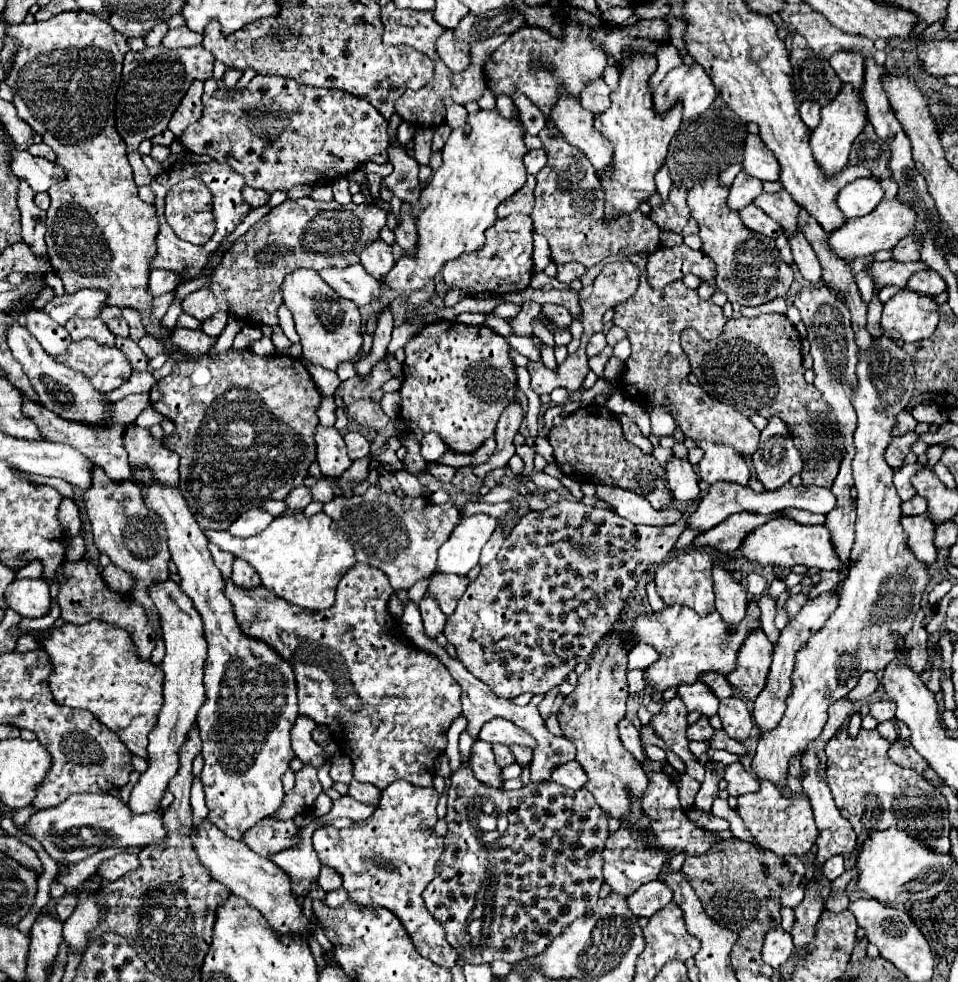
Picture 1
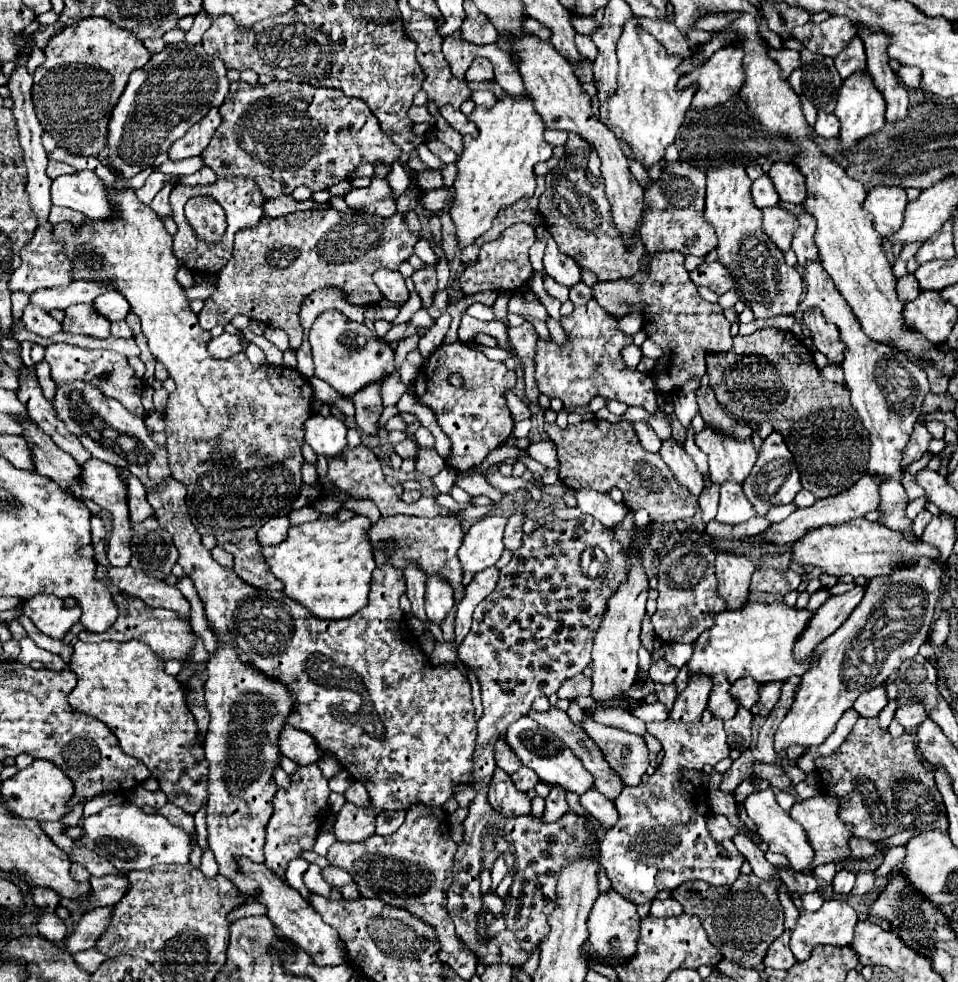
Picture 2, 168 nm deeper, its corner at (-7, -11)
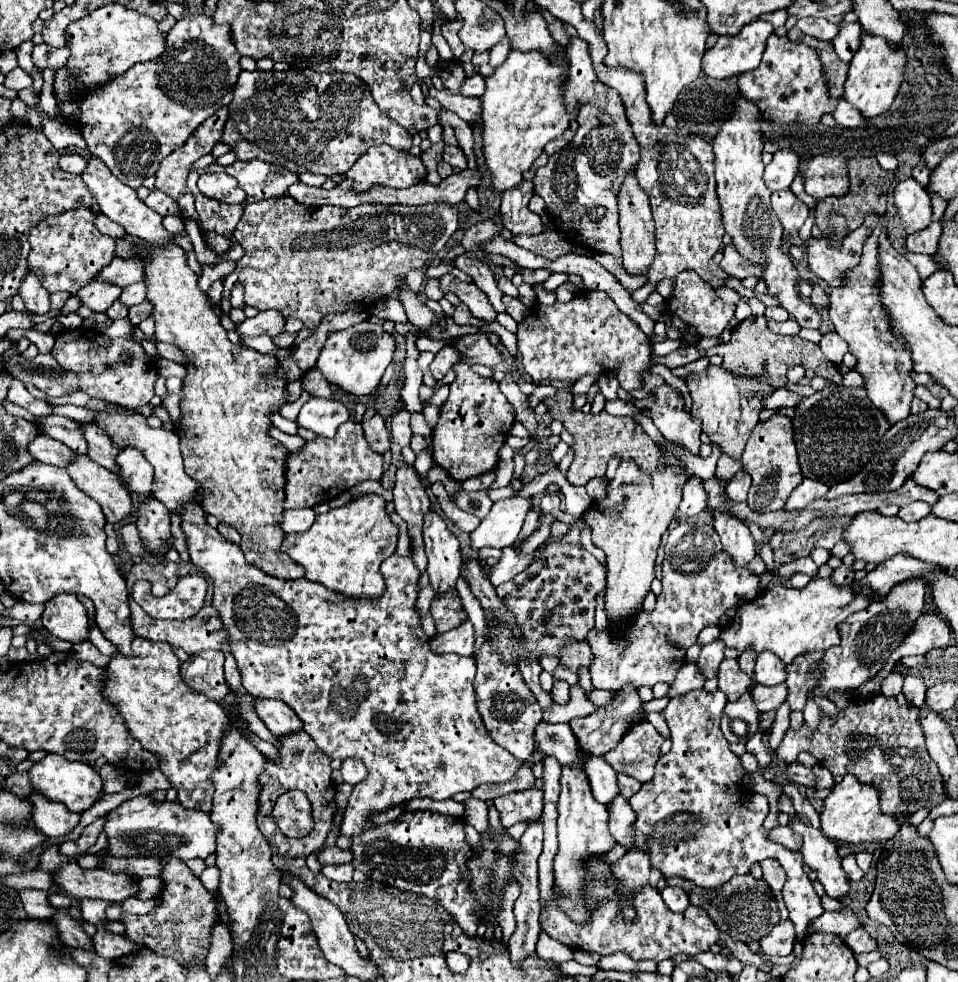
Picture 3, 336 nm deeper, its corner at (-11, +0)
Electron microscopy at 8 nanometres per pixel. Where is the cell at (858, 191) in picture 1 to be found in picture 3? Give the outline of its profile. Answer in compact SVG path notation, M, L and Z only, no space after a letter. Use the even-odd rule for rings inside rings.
M915 179L899 181L893 191L897 215L905 233L915 233L931 223L931 199Z

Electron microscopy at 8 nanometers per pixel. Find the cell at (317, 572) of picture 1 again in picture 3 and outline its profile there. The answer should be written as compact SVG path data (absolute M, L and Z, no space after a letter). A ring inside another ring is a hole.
M363 495L325 515L317 515L311 529L285 535L281 551L305 569L309 581L323 583L327 589L355 599L379 597L385 589L379 565L395 551L397 535L399 529L385 513L385 499Z

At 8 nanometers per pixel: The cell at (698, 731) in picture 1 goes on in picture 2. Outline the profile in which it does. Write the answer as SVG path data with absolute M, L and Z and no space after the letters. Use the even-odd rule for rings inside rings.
M713 718L709 724L675 724L673 720L665 722L649 722L647 732L651 732L663 744L663 762L659 764L655 774L645 774L639 786L625 786L621 796L615 800L619 810L619 822L605 832L601 840L601 866L607 870L607 876L613 888L623 894L627 900L635 904L643 904L653 900L659 890L675 890L683 882L703 880L711 886L727 886L737 880L741 874L741 864L745 856L735 848L733 840L715 840L707 830L707 814L709 804L707 794L702 786L693 786L683 778L681 768L687 770L703 770L705 764L717 764L729 756L727 736L723 730L723 720Z

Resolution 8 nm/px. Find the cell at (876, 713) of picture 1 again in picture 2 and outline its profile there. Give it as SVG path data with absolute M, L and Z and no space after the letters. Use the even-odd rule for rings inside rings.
M913 702L913 704L905 704L899 706L899 710L895 712L895 720L901 722L905 726L905 730L913 730L919 726L919 720L925 720L929 714L925 710L925 706L921 702Z

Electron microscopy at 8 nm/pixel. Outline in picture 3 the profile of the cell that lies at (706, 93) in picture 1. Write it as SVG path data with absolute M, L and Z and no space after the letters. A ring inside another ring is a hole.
M751 21L737 35L723 35L703 55L703 73L713 79L729 79L753 71L761 63L767 37L773 33L771 23Z

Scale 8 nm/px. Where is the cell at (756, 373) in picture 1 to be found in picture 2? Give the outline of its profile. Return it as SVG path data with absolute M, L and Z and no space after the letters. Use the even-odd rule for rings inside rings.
M763 328L749 336L739 334L733 338L731 350L707 354L709 386L713 388L717 400L725 404L737 418L745 422L771 422L773 428L785 436L787 448L791 450L801 476L801 486L813 492L817 498L829 498L851 488L865 474L863 468L867 468L869 440L859 414L851 408L847 388L835 382L827 382L819 374L819 368L813 362L813 354L799 342L801 340L791 332L781 332L775 328Z

